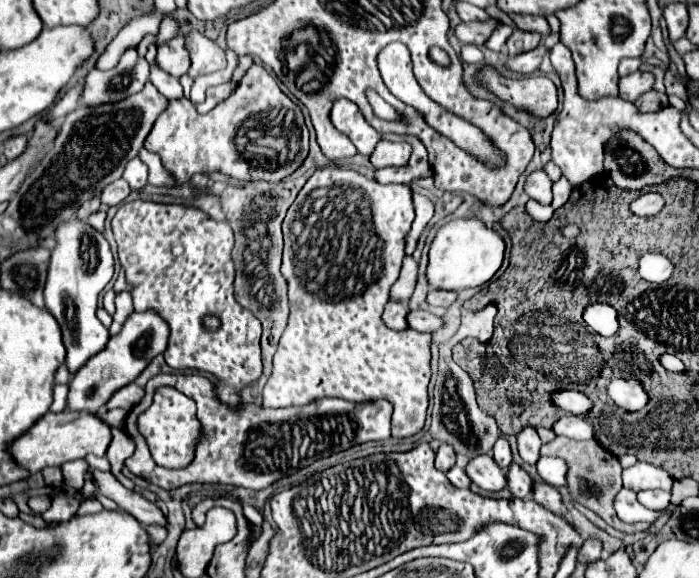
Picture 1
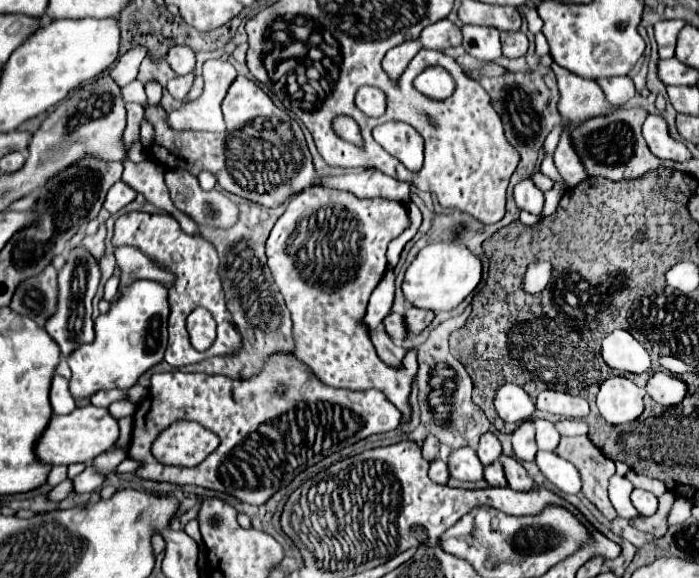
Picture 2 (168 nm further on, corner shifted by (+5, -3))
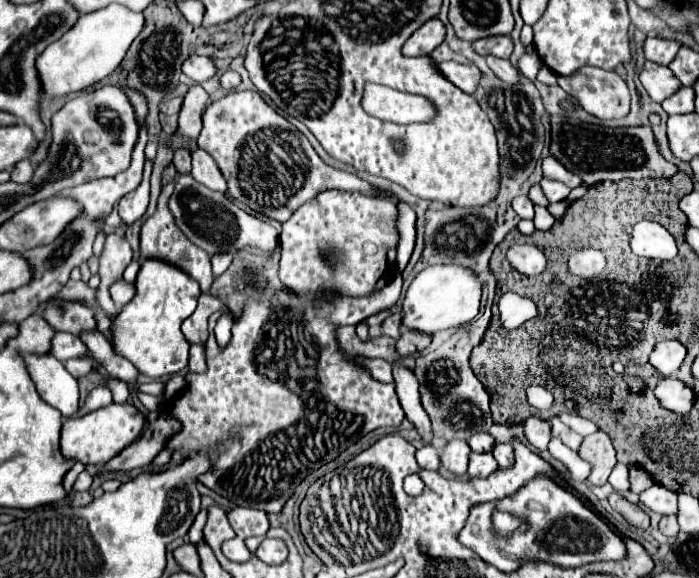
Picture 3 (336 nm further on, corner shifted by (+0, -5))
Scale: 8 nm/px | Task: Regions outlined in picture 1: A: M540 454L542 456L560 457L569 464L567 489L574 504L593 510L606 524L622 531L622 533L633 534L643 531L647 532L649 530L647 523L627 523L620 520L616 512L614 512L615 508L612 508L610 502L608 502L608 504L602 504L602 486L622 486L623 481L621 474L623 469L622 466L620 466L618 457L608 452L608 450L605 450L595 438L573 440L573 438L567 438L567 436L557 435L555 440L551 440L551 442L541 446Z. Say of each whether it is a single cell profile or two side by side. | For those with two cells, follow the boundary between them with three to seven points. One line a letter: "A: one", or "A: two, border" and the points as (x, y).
A: one

